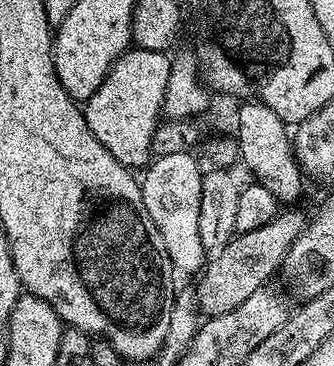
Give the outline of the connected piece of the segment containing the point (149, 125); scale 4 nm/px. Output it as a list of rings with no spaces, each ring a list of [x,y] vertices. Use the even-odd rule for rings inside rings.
[[[130,47],[129,51],[118,56],[99,90],[84,101],[85,121],[87,126],[91,126],[91,134],[95,134],[101,145],[130,169],[141,170],[150,163],[153,151],[151,138],[163,116],[161,107],[167,90],[170,63],[166,53]]]

